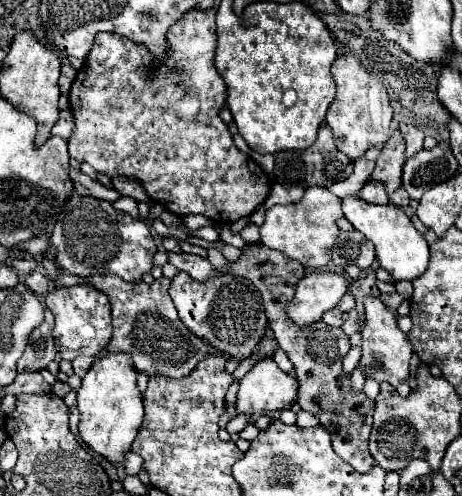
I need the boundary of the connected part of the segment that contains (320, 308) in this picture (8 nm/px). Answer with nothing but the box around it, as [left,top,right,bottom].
[288,271,350,327]

